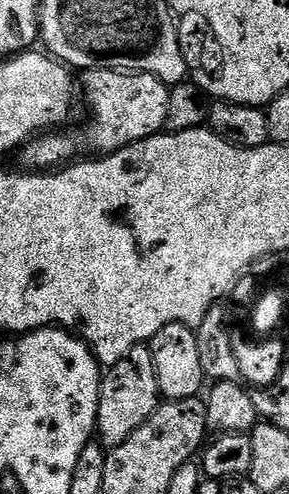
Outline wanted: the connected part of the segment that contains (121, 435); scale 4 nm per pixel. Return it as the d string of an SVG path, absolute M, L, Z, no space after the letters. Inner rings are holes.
M137 345L129 349L129 353L121 357L121 361L106 368L102 376L95 422L98 442L102 443L104 448L110 449L129 441L129 437L133 437L133 433L137 433L137 429L141 429L141 425L145 425L145 421L153 417L160 402L157 369L153 365L151 348L147 345Z

